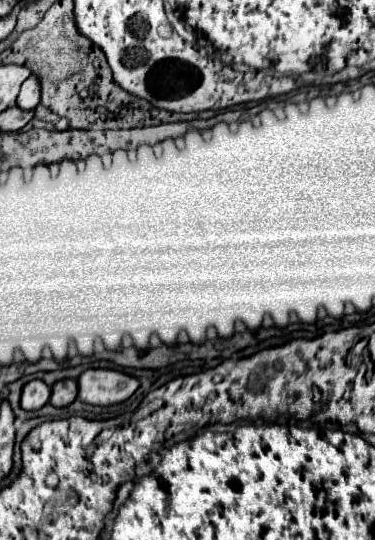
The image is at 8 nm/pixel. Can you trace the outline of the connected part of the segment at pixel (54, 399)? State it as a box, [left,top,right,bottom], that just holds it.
[51,380,77,408]

